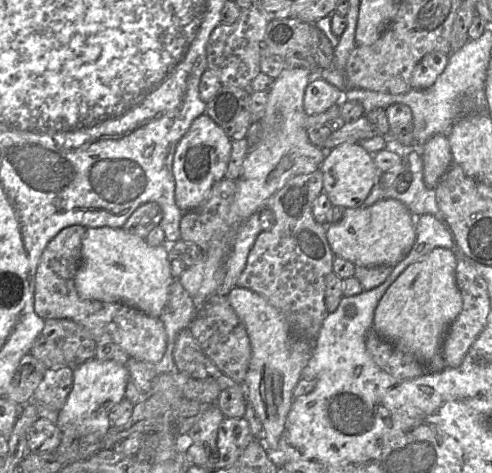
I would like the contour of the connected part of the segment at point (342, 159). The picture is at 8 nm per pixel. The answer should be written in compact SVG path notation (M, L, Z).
M342 143L327 151L320 170L323 177L323 193L327 195L333 206L343 209L363 206L364 201L377 185L380 174L374 156L359 143Z

